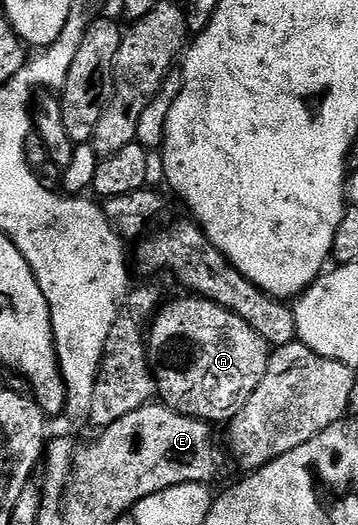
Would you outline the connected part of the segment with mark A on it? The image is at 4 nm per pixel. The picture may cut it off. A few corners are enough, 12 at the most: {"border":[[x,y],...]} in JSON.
{"border":[[196,295],[147,329],[160,400],[228,423],[271,347]]}

